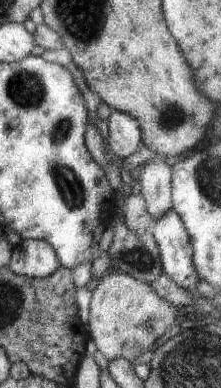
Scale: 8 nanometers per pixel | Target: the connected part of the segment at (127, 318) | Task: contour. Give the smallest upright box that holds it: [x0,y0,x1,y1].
[85,269,177,363]

